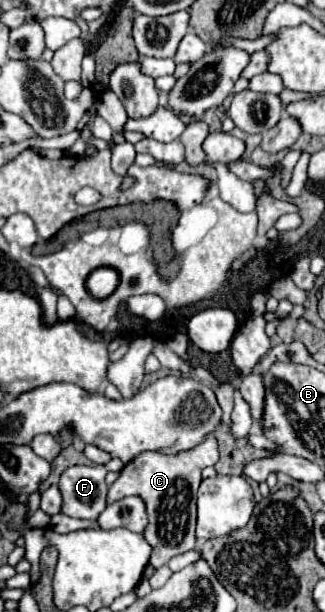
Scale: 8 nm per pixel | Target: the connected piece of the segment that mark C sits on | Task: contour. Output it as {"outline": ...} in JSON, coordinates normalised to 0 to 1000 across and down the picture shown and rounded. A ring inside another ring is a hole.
{"outline":[[[637,712],[612,729],[575,735],[563,742],[514,745],[514,742],[428,742],[428,748],[403,752],[378,768],[372,778],[335,794],[329,820],[354,820],[360,814],[385,810],[434,810],[452,820],[458,859],[440,869],[452,886],[471,895],[465,922],[477,928],[514,922],[532,908],[563,905],[600,895],[600,814],[606,797],[618,791],[618,768],[631,761],[655,761],[668,755],[668,716]]]}

